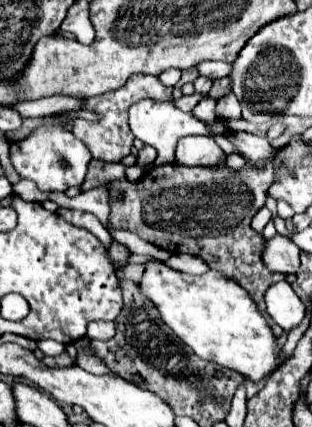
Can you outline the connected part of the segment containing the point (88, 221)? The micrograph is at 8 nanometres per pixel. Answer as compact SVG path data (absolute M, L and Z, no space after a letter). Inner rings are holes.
M59 208L59 214L61 214L67 222L71 222L71 224L87 228L89 232L93 232L93 234L101 240L101 244L103 244L105 248L111 248L113 238L111 238L111 234L103 228L103 224L97 220L97 216L93 216L93 214L89 214L89 212L71 210L71 208Z

